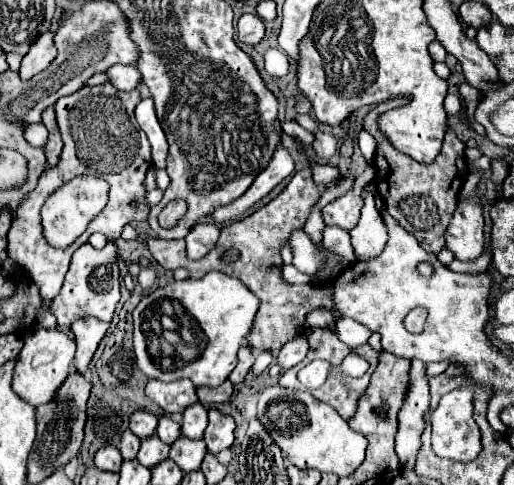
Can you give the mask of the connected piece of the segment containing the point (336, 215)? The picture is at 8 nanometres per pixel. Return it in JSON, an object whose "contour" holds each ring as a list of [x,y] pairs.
{"contour":[[[368,165],[362,176],[354,182],[350,192],[346,192],[344,196],[336,198],[334,202],[330,202],[322,208],[322,218],[324,218],[326,226],[340,226],[344,230],[352,230],[358,224],[360,210],[364,204],[362,188],[366,182],[372,182],[376,178],[376,174],[375,166]]]}

